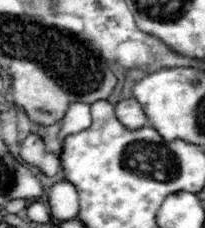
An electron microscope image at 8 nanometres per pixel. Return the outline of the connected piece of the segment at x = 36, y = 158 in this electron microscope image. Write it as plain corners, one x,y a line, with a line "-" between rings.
29,134
23,140
21,158
23,158
23,162
39,168
47,176
55,176
59,170
59,166
51,166
51,154
45,152
45,144
43,144
41,136
37,136
37,134

